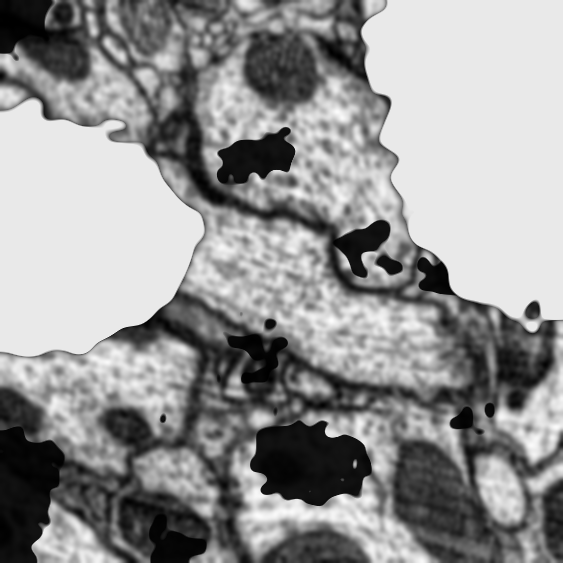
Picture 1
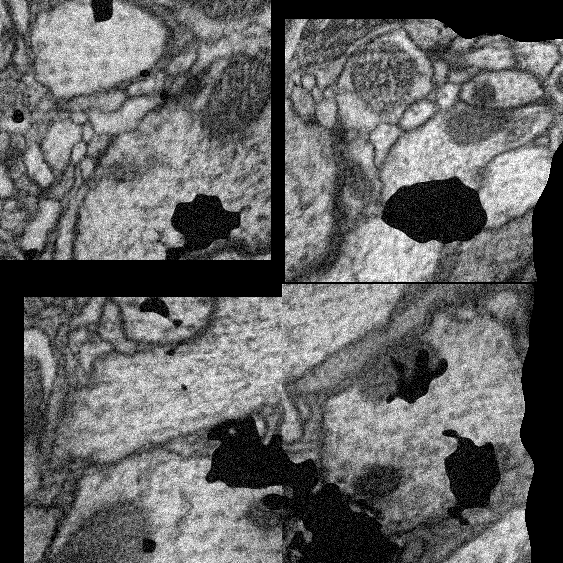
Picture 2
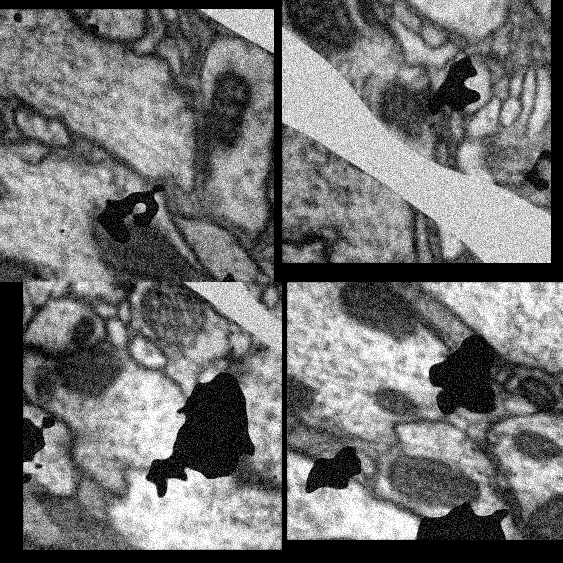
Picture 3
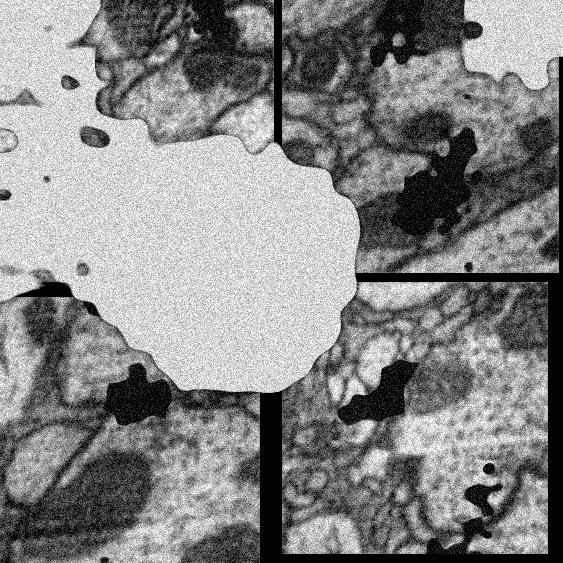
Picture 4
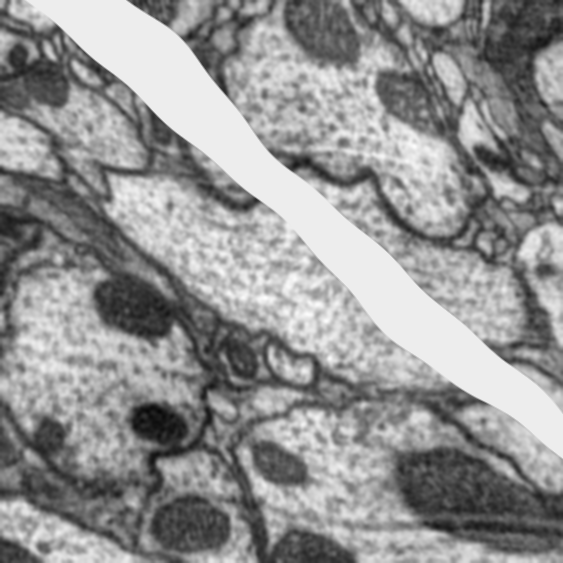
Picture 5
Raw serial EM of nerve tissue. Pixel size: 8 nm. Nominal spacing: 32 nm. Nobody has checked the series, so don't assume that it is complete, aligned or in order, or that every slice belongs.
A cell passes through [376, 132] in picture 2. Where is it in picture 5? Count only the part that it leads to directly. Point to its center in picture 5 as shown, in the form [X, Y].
[118, 94]

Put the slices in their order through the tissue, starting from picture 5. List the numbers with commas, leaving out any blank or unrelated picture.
5, 4, 3, 2, 1

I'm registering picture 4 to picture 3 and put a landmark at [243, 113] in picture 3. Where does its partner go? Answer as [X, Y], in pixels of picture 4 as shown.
[24, 326]

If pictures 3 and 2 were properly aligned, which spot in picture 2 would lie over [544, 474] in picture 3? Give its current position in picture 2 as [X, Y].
[259, 549]

